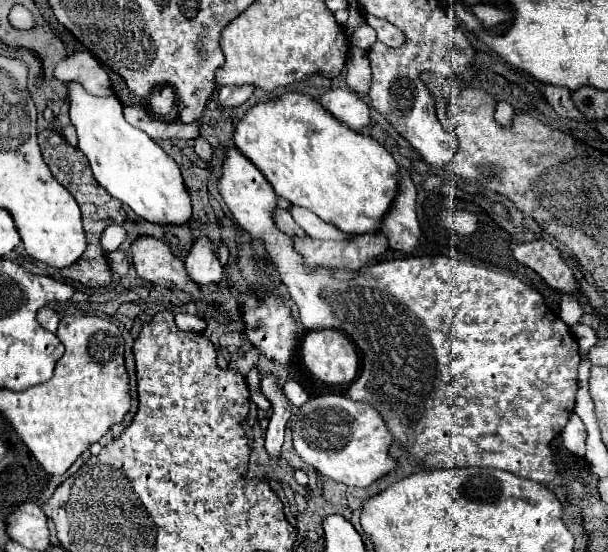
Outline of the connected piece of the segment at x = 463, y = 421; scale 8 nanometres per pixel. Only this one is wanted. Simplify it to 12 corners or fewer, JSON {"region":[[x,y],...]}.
{"region":[[219,181],[347,397],[425,469],[549,483],[579,345],[519,277],[405,257],[309,269],[277,193]]}

